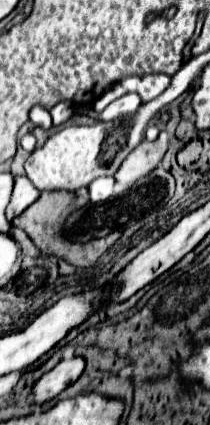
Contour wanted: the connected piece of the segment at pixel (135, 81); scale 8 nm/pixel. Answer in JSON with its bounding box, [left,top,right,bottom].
[94,74,170,112]

